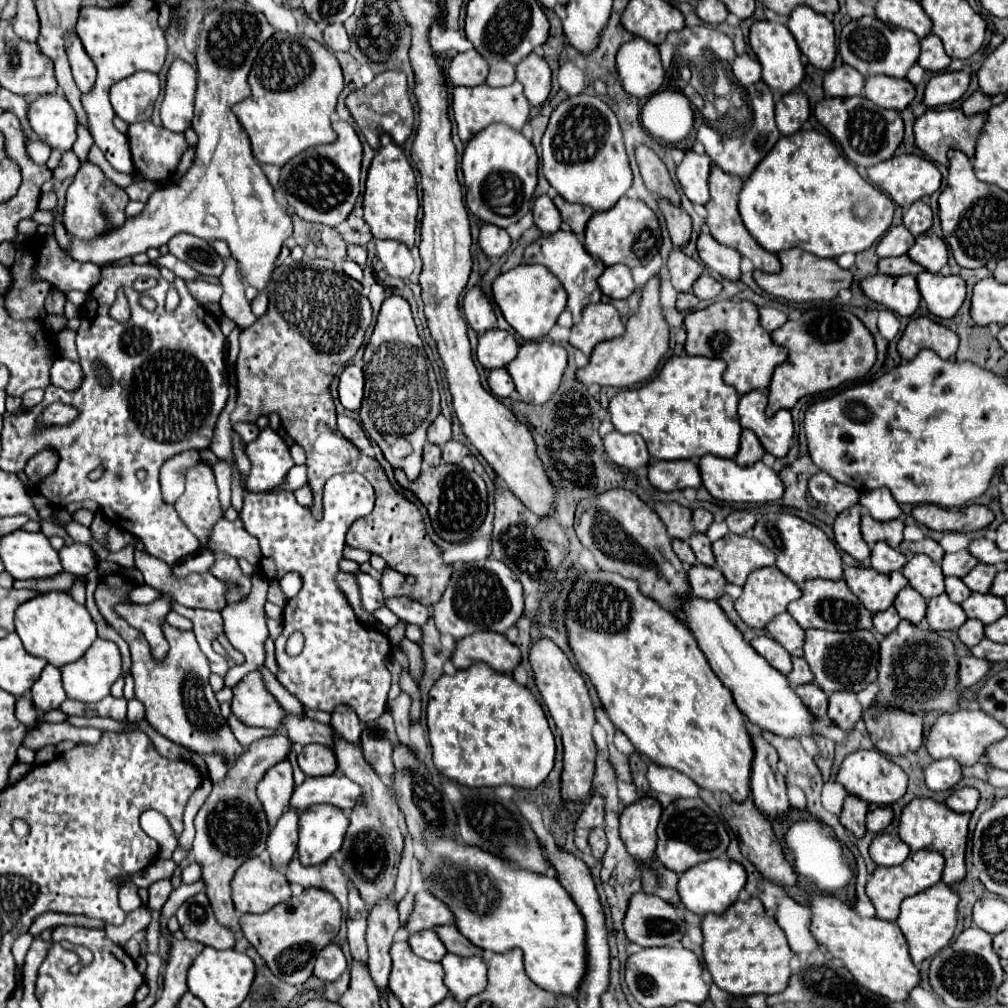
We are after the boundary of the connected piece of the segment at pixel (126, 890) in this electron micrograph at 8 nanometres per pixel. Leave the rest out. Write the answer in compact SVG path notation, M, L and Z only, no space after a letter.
M124 883L124 885L120 887L118 897L120 897L120 907L122 907L122 911L126 911L126 913L130 913L130 911L134 911L136 907L142 905L142 901L140 901L140 897L138 897L138 887L136 887L134 883Z

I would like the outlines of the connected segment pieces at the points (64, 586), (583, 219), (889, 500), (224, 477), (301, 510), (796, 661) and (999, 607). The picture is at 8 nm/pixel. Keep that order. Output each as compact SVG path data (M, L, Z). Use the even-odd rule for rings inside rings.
M62 571L54 577L44 577L44 579L28 579L28 581L14 581L14 587L16 589L34 589L34 591L40 591L40 593L48 593L48 591L64 591L64 593L70 593L72 591L72 585L74 585L76 577Z
M560 195L552 197L552 201L556 203L560 215L562 215L562 221L570 225L570 229L576 233L576 235L582 235L584 229L586 229L586 223L590 221L592 217L592 209L590 207L584 207L584 205L576 205L576 203L568 203L566 199L560 199Z
M888 489L862 491L860 505L866 509L866 513L872 519L878 519L878 521L892 521L892 519L898 519L898 515L902 513Z
M218 460L212 469L218 486L220 505L224 513L231 506L231 468L227 462Z
M342 473L328 479L324 487L324 519L314 521L308 507L302 507L292 493L245 493L244 509L239 517L250 535L260 541L262 559L260 559L260 573L268 581L278 581L284 573L298 573L302 577L302 591L296 599L290 599L284 607L284 631L276 639L276 661L280 665L278 681L298 697L306 707L320 709L332 713L338 705L348 705L356 711L362 723L370 723L378 719L386 711L386 695L390 689L390 671L386 661L392 653L392 643L388 643L382 631L366 631L366 627L354 615L346 595L340 591L336 583L336 575L340 573L340 561L344 551L344 537L350 525L372 511L374 507L374 491L372 485L360 473ZM294 631L302 631L304 635L304 649L300 655L290 657L286 653L286 641Z
M792 657L792 671L788 673L788 681L792 685L800 685L800 683L810 683L814 681L814 675L808 667L808 663L800 657Z
M972 593L962 607L966 609L966 615L972 619L980 619L984 625L990 625L992 621L1000 619L1006 615L1006 603L1002 597L996 595L982 595L982 593Z

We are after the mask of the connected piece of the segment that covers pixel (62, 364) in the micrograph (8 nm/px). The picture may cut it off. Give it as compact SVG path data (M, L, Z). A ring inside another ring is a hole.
M58 357L50 369L50 383L54 387L62 387L62 389L76 389L82 383L80 363Z

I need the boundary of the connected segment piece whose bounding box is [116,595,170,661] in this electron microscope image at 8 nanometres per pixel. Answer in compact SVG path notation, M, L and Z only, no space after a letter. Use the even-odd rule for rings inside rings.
M164 595L148 605L124 605L124 603L120 603L120 605L116 605L116 613L122 619L126 619L134 629L142 631L142 635L150 643L154 659L164 661L164 657L168 655L168 641L164 637L162 623L164 623L166 615L170 613L170 599Z

